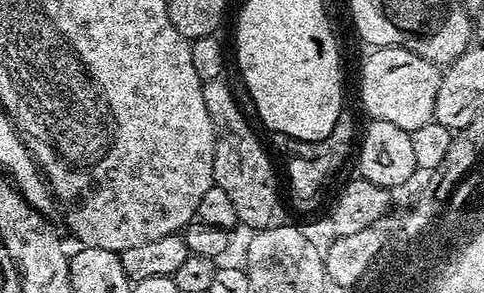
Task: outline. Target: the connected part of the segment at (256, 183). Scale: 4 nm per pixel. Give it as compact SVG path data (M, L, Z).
M250 125L244 134L224 138L220 150L214 150L214 185L224 188L236 207L239 223L251 226L249 229L254 232L265 230L275 221L274 209L278 206L278 178L256 134L255 127Z

